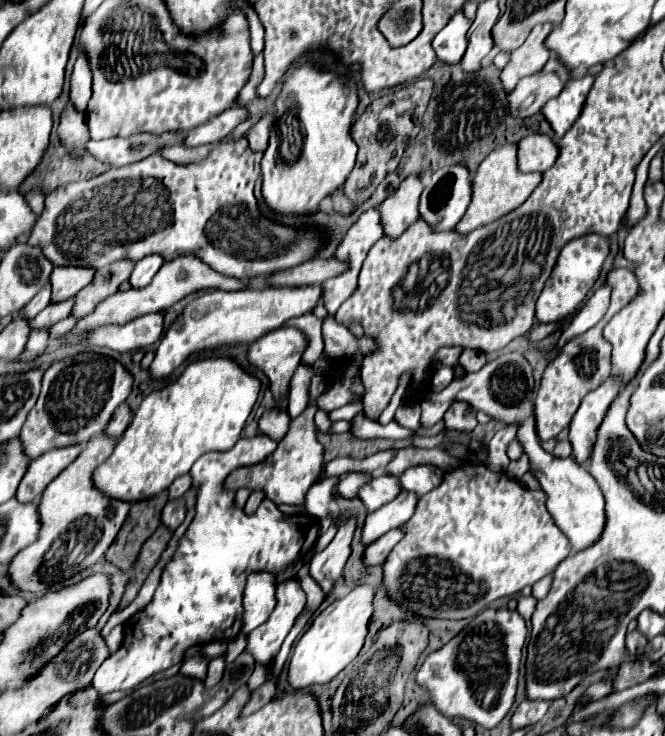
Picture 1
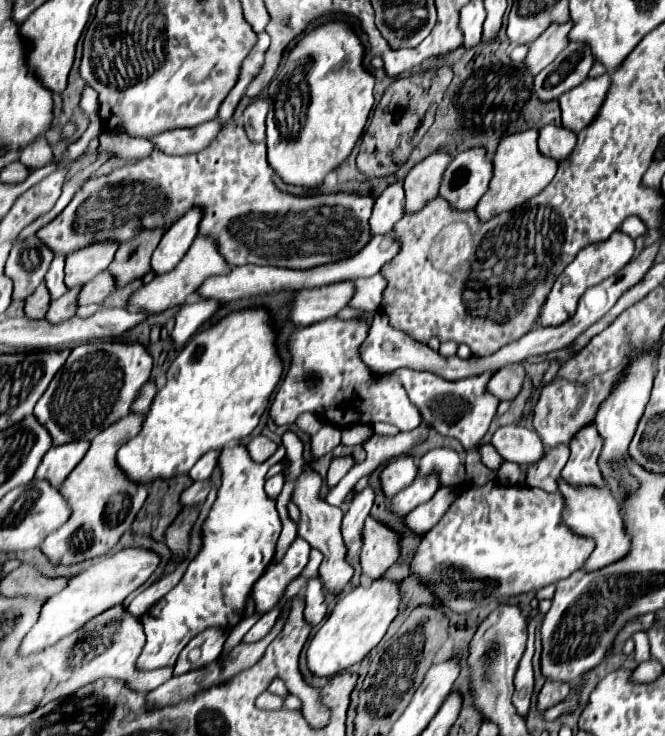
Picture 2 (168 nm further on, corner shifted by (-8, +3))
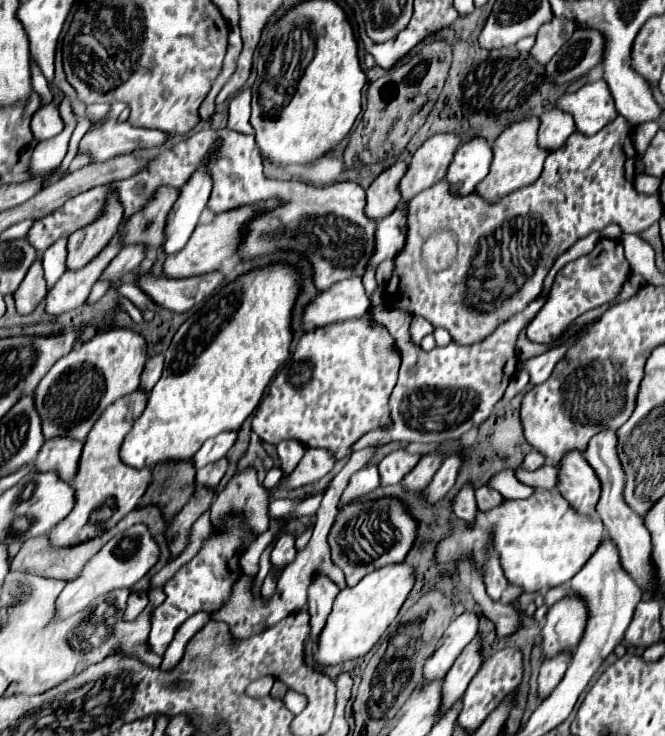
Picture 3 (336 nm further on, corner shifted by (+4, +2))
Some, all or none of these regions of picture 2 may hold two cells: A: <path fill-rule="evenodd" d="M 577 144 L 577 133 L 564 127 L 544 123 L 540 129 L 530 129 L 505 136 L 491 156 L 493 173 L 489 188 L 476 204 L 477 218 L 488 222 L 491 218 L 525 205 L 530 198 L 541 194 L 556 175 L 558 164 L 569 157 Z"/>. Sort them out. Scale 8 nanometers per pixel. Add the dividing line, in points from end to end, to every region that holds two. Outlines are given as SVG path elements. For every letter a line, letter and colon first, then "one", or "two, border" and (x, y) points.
A: two, border (539, 129), (536, 140), (538, 150), (543, 155), (552, 157), (559, 162)

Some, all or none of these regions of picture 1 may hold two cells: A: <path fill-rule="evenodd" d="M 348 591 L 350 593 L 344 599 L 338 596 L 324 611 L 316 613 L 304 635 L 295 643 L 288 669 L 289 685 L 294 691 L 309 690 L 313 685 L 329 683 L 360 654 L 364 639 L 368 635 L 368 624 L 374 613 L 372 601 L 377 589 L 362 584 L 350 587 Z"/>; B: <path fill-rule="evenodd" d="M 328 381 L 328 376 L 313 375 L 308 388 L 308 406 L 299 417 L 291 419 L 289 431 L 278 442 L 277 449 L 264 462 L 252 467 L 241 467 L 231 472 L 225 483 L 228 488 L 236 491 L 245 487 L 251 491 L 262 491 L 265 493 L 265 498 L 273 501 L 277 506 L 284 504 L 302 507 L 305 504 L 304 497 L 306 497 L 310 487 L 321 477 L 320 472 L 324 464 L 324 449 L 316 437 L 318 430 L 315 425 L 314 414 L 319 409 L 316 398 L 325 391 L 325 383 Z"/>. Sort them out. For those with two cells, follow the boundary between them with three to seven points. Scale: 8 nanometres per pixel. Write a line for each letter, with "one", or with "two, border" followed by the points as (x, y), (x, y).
A: one
B: one

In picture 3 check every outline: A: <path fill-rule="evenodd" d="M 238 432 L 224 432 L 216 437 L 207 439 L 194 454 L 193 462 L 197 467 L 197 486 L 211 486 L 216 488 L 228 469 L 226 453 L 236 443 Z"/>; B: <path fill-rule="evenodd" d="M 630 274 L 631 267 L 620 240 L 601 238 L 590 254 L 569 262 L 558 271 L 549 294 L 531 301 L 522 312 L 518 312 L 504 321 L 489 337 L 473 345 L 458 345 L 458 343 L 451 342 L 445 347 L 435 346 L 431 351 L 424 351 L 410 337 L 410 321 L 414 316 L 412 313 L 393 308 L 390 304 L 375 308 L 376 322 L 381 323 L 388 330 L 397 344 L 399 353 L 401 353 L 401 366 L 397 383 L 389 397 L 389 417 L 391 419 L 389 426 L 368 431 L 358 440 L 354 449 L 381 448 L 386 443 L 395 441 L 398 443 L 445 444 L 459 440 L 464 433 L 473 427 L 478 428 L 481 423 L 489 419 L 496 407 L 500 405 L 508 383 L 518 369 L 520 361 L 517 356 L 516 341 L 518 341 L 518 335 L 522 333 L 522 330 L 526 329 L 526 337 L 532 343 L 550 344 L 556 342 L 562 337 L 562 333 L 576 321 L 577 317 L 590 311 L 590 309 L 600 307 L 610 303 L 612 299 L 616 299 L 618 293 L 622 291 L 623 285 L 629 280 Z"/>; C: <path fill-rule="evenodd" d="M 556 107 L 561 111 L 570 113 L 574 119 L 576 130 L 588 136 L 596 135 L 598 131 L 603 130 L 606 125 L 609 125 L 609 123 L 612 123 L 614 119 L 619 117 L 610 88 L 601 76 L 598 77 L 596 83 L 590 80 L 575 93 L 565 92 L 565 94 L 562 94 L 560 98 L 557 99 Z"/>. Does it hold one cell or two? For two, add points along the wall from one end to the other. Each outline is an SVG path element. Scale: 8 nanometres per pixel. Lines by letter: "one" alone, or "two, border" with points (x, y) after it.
A: two, border (225, 456), (208, 462), (197, 469)
B: two, border (547, 295), (545, 303), (529, 322), (526, 329)
C: one

